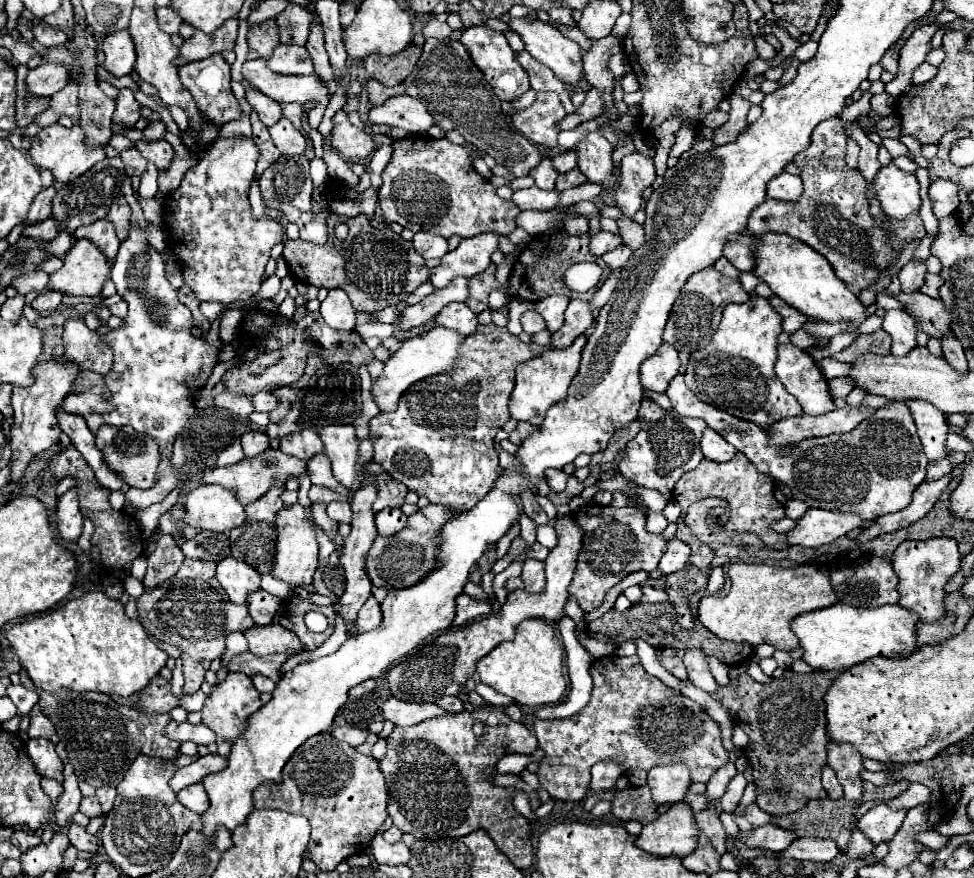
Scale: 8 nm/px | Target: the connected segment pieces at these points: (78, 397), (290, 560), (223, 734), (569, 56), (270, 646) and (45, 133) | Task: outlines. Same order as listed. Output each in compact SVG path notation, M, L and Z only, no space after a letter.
M80 370L74 390L76 392L68 394L62 402L64 412L86 416L90 412L112 410L112 402L108 402L108 398L104 396L108 390L104 390L102 374L92 374L92 370Z
M300 502L284 506L276 516L276 524L278 524L278 540L272 576L288 582L290 586L310 586L318 564L318 540L316 528L312 524L312 506L302 506Z
M230 672L226 676L226 680L222 684L218 684L214 688L214 692L206 698L202 712L202 724L206 724L210 730L216 732L216 744L218 744L218 754L220 756L228 756L230 748L234 744L234 740L238 738L238 734L244 730L246 720L260 708L260 694L254 688L252 680L246 674L240 672Z
M512 18L510 30L518 32L526 50L564 82L578 82L582 74L582 50L556 28L538 18Z
M268 624L268 626L252 626L244 632L250 652L256 656L266 656L266 654L276 654L276 652L300 652L302 644L296 634L290 630L278 626L278 624Z
M52 124L48 128L44 128L42 132L38 132L32 140L30 146L30 156L32 162L40 168L48 168L54 174L54 180L60 184L68 184L74 178L82 176L84 172L88 172L96 162L106 158L106 152L102 146L88 146L88 138L84 136L84 130L74 124L72 128L64 128L60 124Z

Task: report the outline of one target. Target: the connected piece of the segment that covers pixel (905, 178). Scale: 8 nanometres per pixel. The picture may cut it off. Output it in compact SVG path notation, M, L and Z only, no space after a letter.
M894 164L880 168L876 174L878 200L892 220L904 220L920 208L920 184L914 174L908 174Z

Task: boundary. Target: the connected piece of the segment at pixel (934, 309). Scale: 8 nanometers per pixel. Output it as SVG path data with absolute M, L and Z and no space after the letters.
M898 292L892 294L902 306L904 310L912 312L916 318L916 324L920 324L920 328L934 338L942 338L942 334L946 334L950 330L950 314L944 310L944 304L936 298L928 298L920 292Z

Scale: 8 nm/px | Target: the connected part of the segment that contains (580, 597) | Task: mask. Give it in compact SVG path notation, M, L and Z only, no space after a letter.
M588 502L574 514L574 522L578 522L578 526L584 530L584 540L578 552L576 574L568 592L580 602L580 608L584 612L600 608L608 590L618 582L622 582L628 574L636 570L646 570L646 572L656 570L660 558L664 556L664 550L668 548L668 542L660 534L650 534L646 530L646 516L636 508L612 508Z

